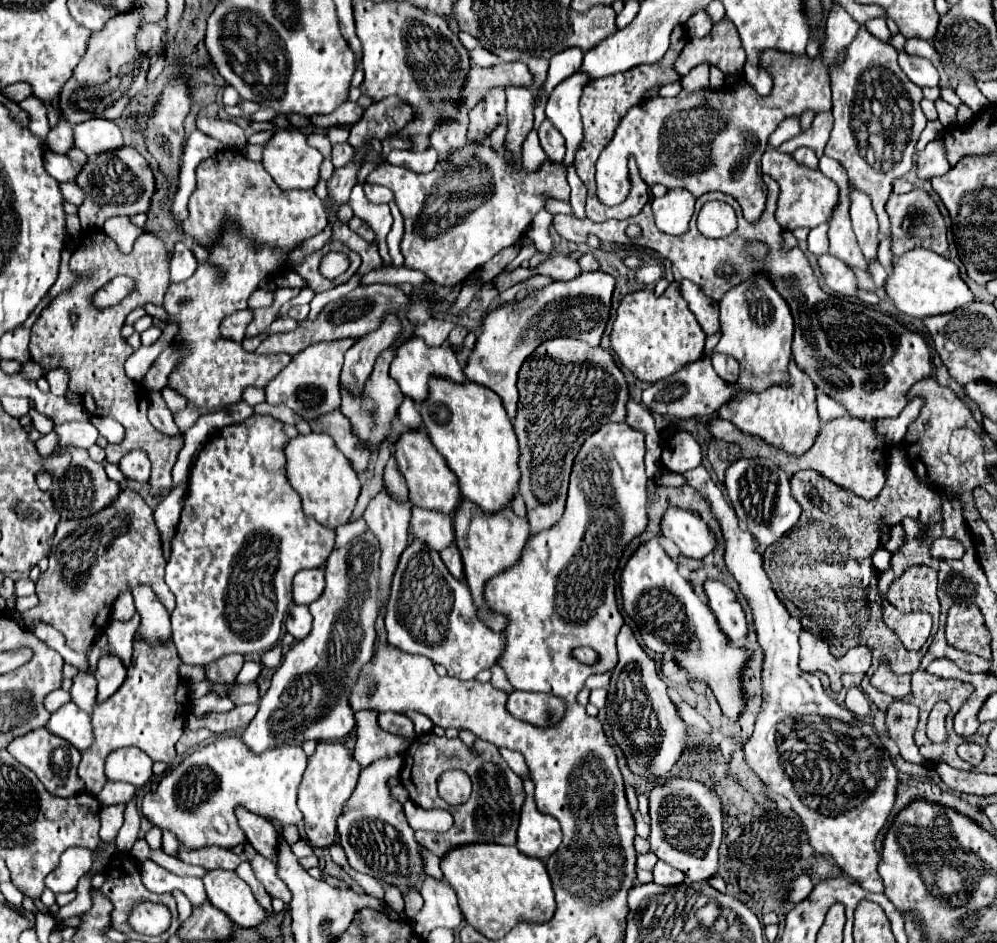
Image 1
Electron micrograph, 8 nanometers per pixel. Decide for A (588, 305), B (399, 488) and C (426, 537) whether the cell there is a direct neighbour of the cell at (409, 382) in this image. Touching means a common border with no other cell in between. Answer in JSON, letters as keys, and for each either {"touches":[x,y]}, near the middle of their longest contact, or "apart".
{"A":{"touches":[464,371]},"B":"apart","C":"apart"}

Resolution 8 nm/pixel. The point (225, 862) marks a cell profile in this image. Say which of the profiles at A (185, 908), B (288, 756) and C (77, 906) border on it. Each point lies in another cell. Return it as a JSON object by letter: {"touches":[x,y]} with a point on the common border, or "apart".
{"A":"apart","B":{"touches":[205,846]},"C":"apart"}

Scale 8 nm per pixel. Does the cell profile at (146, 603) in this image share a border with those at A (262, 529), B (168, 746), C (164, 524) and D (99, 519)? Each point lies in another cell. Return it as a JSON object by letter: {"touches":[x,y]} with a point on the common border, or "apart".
{"A":{"touches":[170,625]},"B":{"touches":[151,643]},"C":"apart","D":{"touches":[155,594]}}

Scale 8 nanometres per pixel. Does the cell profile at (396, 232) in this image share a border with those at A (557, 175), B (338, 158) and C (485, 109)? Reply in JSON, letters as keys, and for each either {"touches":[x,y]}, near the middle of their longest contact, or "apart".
{"A":{"touches":[404,231]},"B":"apart","C":"apart"}

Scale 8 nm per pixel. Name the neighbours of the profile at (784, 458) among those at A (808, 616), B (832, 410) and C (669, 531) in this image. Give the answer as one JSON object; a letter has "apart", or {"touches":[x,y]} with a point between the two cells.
{"A":{"touches":[845,488]},"B":{"touches":[835,418]},"C":"apart"}

